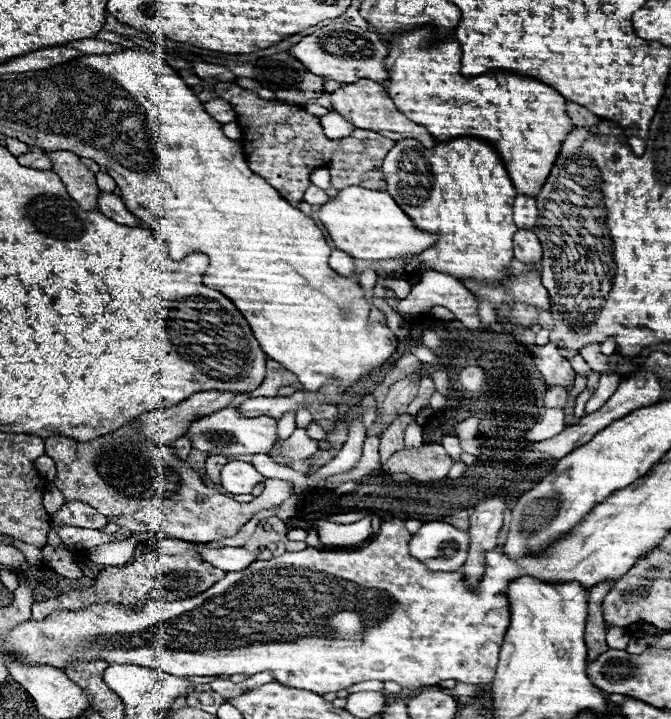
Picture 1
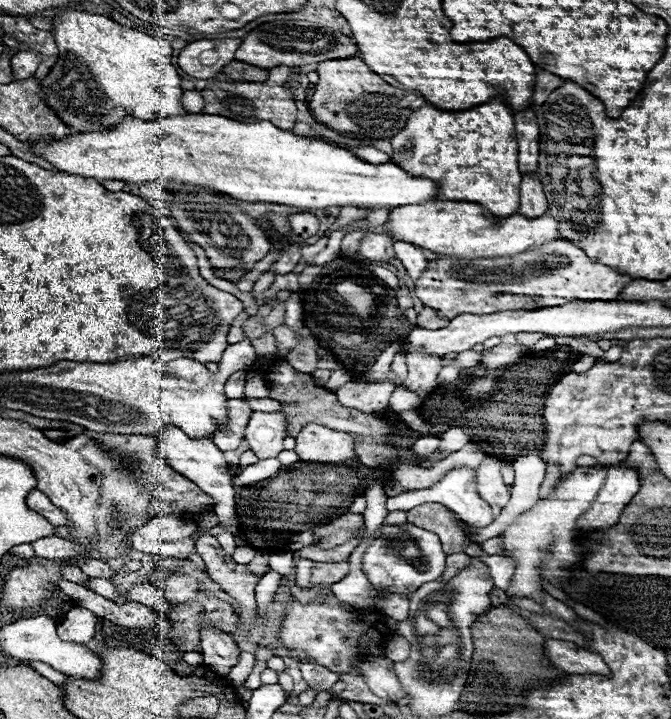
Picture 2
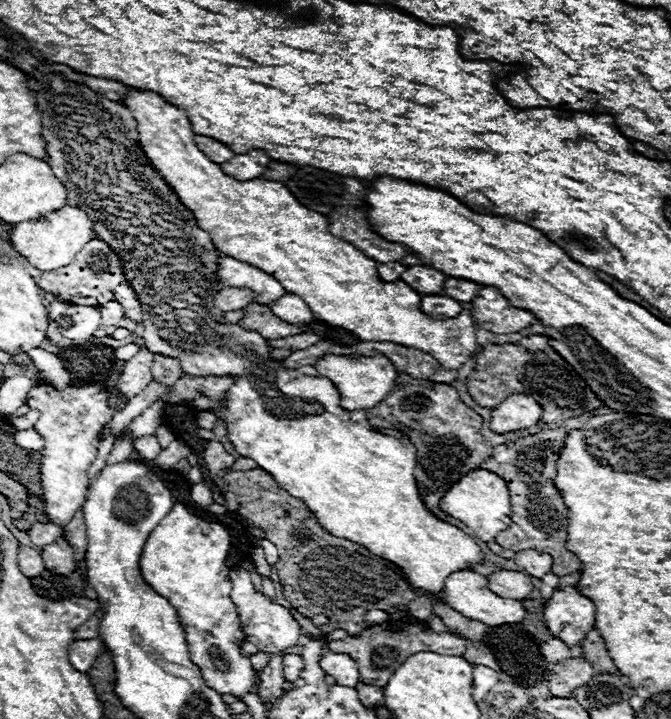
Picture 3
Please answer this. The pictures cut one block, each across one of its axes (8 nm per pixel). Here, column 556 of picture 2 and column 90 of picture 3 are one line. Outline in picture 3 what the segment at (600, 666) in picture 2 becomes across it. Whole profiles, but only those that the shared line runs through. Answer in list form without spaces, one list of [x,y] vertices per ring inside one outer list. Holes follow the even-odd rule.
[[[94,638],[94,640],[74,640],[68,648],[68,658],[70,658],[70,664],[78,672],[88,672],[102,652],[106,652],[106,646],[98,638]]]

